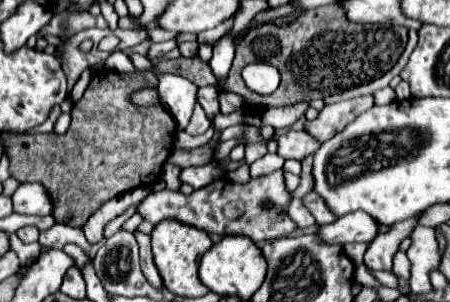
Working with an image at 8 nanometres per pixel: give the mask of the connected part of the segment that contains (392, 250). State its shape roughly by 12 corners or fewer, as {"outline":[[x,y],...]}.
{"outline":[[422,212],[376,236],[364,254],[370,270],[388,272],[400,242]]}

